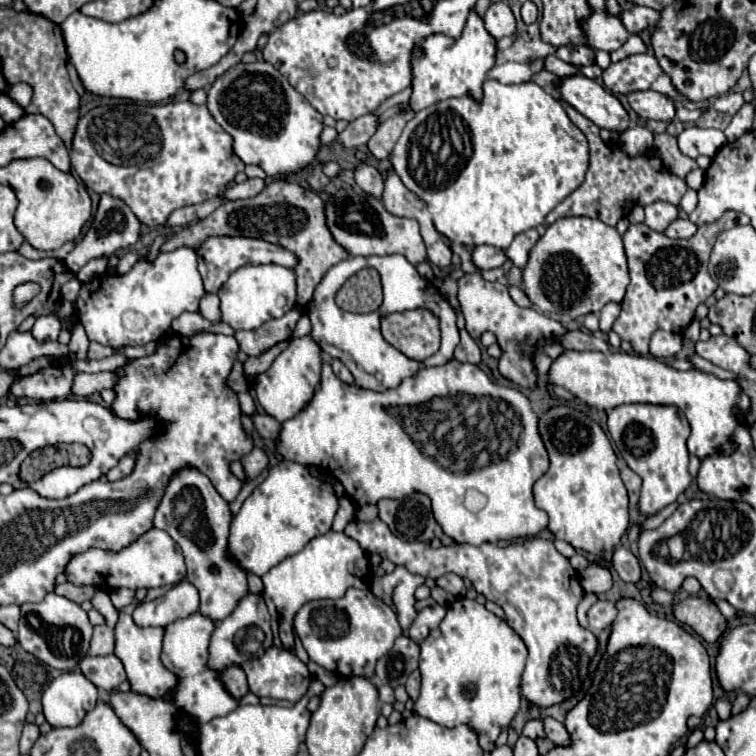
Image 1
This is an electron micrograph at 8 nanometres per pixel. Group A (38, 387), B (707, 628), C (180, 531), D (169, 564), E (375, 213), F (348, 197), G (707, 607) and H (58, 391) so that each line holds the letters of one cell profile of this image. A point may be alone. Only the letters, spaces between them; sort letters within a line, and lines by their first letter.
A H
B G
C
D
E F

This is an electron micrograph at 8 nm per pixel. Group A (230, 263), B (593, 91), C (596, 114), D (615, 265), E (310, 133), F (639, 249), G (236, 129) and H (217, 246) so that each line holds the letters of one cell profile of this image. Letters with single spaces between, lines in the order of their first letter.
A H
B C
D
E G
F

